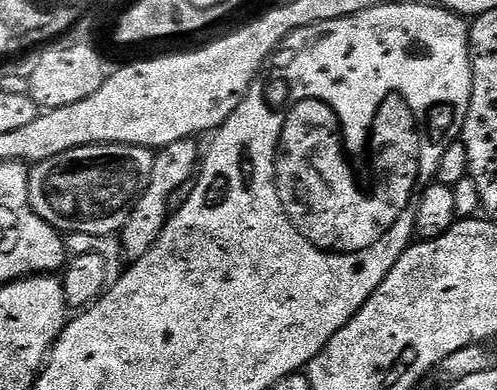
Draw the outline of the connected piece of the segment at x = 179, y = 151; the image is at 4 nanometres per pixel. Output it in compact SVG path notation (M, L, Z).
M186 137L177 143L169 143L163 149L155 153L155 162L153 163L153 175L149 175L149 187L145 187L145 191L141 195L141 199L135 205L135 210L131 213L131 218L125 222L121 230L121 238L123 237L123 249L128 253L128 258L134 259L145 255L145 251L149 251L161 235L161 231L167 226L169 216L169 195L173 195L173 191L177 191L177 187L181 187L181 183L192 180L196 176L197 170L201 165L201 149L199 153L198 140Z

